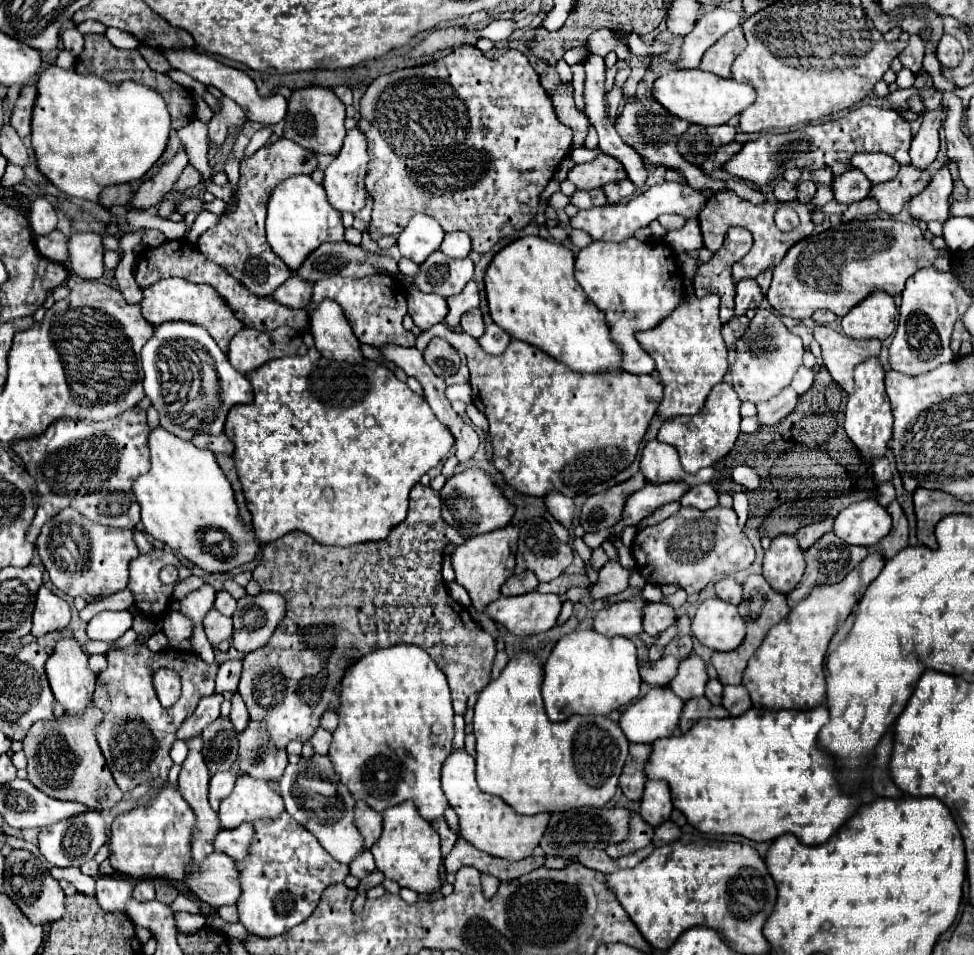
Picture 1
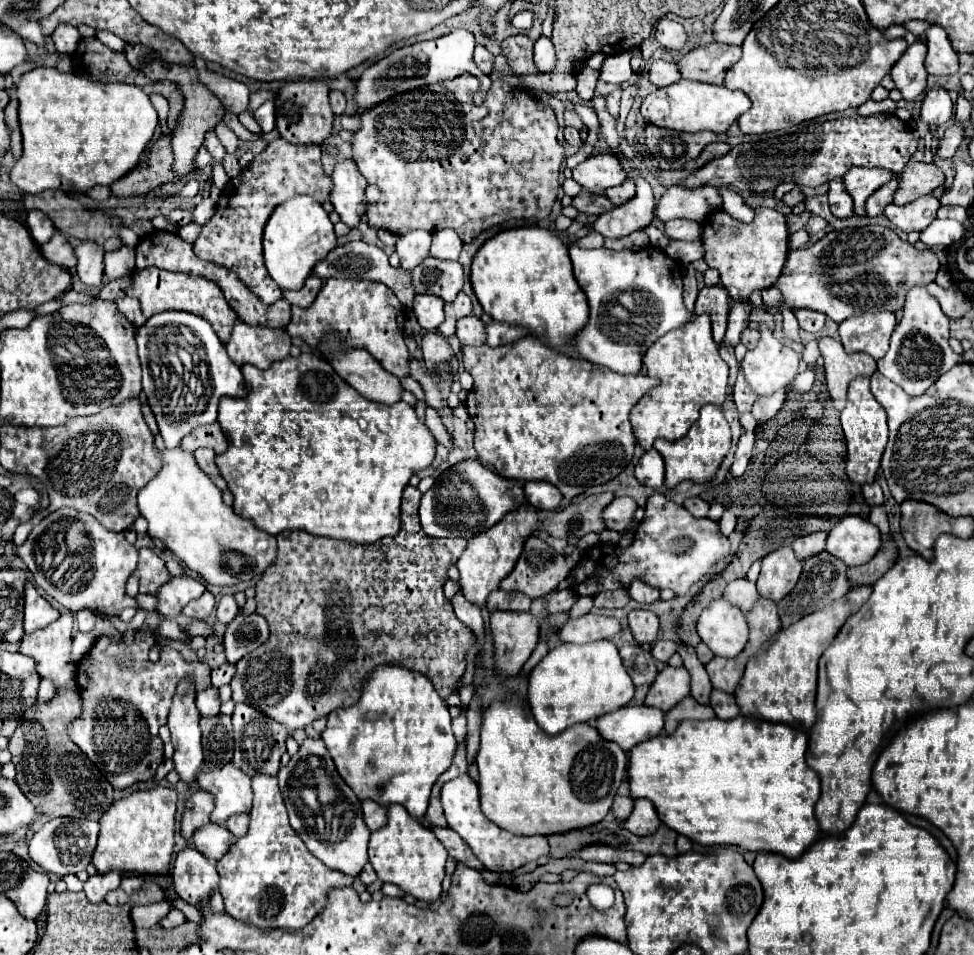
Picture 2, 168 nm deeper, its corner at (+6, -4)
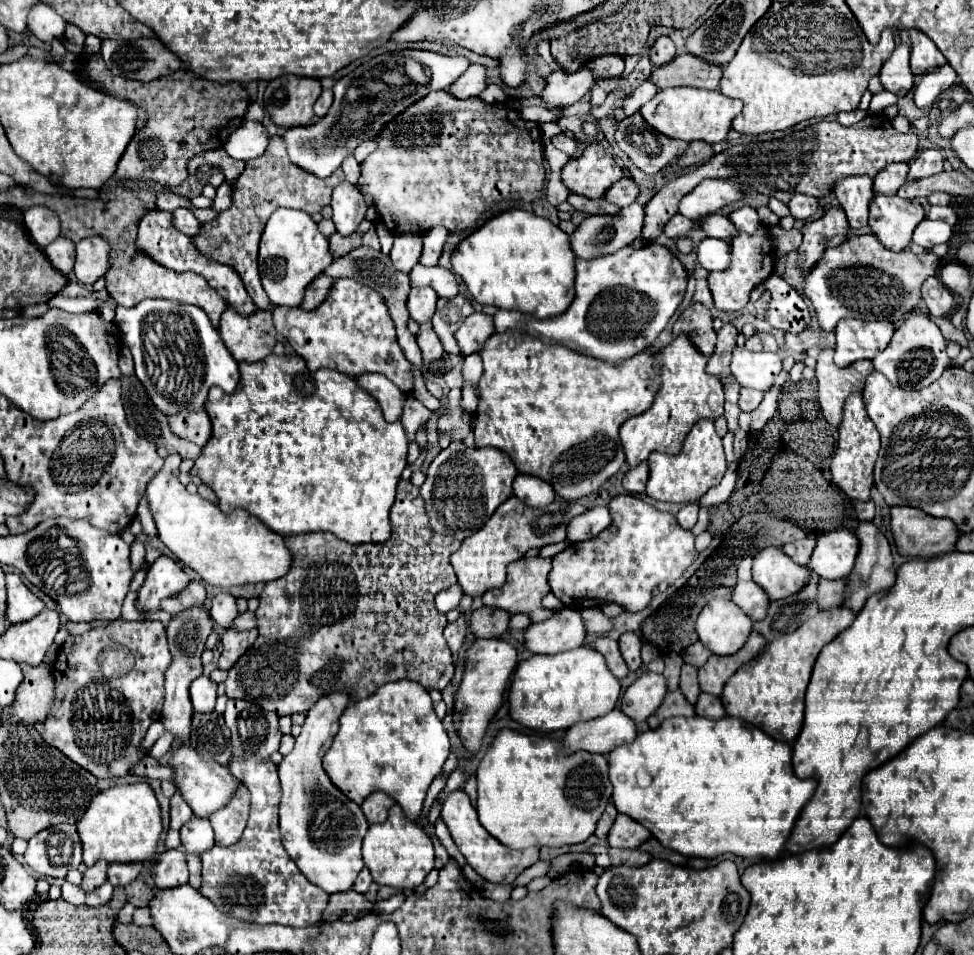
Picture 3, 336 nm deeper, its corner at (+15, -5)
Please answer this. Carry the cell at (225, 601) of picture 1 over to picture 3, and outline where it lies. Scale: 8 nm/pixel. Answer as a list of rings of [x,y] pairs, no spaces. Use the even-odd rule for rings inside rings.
[[[221,592],[213,598],[211,602],[211,618],[223,626],[223,628],[229,628],[231,620],[237,616],[237,606],[235,606],[235,598],[229,594],[229,592]]]

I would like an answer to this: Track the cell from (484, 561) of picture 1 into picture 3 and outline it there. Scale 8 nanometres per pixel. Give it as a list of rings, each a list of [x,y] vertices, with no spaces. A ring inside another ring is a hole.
[[[511,496],[495,510],[489,522],[473,536],[465,538],[461,548],[451,556],[459,586],[471,598],[483,596],[491,588],[501,588],[505,584],[505,568],[509,562],[525,556],[531,548],[543,548],[547,544],[567,540],[569,522],[583,512],[587,512],[587,508],[579,502],[569,504],[565,500],[555,500],[543,508],[529,508],[517,496]]]

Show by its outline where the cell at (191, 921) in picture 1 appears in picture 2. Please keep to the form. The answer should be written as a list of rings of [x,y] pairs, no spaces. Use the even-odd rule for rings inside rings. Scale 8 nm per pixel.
[[[170,909],[170,913],[168,913],[166,917],[160,919],[160,925],[166,929],[173,929],[178,927],[178,925],[182,925],[184,921],[186,921],[186,917],[184,917],[182,911],[178,911],[178,909]]]

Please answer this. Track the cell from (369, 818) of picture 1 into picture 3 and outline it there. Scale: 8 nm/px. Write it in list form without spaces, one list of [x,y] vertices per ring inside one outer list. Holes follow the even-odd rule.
[[[373,792],[365,798],[365,802],[361,804],[361,810],[367,818],[369,824],[375,824],[375,822],[385,822],[387,818],[387,810],[395,804],[393,798],[389,798],[387,794],[383,792]]]

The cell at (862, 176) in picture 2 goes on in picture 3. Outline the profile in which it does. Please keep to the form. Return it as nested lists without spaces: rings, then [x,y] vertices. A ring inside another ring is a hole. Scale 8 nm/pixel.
[[[845,176],[837,186],[833,186],[833,194],[847,212],[851,228],[863,228],[867,224],[869,202],[873,198],[871,188],[873,180],[869,176]]]

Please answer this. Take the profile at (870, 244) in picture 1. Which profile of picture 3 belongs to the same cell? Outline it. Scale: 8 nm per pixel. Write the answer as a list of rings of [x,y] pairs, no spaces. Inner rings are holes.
[[[875,234],[847,238],[835,248],[827,248],[817,266],[803,276],[803,294],[813,302],[823,330],[835,330],[843,318],[859,320],[899,320],[921,302],[921,284],[939,266],[935,254],[893,252]]]

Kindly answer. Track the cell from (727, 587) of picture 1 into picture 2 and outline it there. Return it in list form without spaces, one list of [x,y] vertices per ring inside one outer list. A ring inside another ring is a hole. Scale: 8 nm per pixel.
[[[736,579],[736,581],[728,583],[728,587],[724,591],[724,599],[728,599],[732,605],[736,605],[744,613],[748,613],[760,599],[760,593],[756,589],[756,583],[748,581],[748,579]]]

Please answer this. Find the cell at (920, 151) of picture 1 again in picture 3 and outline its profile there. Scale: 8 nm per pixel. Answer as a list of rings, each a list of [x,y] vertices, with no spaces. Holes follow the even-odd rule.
[[[949,64],[937,68],[935,72],[925,74],[921,78],[921,82],[917,84],[915,96],[913,96],[917,108],[929,108],[929,106],[933,106],[939,100],[941,92],[945,92],[955,80],[957,80],[957,72]]]

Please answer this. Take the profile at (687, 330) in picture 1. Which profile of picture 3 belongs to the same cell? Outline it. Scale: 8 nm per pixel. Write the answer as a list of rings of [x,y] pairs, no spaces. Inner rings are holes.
[[[679,334],[655,354],[655,362],[659,364],[659,388],[655,392],[655,400],[649,410],[637,414],[621,424],[621,442],[627,456],[629,466],[637,466],[647,460],[653,450],[665,454],[677,454],[691,426],[701,418],[715,420],[723,414],[723,384],[713,374],[707,374],[707,356],[693,348],[691,338],[687,334]]]

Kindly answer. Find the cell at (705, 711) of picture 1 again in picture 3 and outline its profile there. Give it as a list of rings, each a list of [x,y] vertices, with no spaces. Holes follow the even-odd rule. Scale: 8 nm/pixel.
[[[675,690],[675,692],[669,692],[661,704],[661,708],[647,720],[651,728],[657,728],[663,720],[671,718],[671,716],[695,716],[695,708],[687,702],[687,698]]]

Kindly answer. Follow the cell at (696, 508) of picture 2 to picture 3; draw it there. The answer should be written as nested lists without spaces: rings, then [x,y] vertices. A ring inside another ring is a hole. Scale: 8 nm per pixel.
[[[693,502],[693,504],[685,504],[679,512],[677,512],[677,522],[681,526],[685,526],[687,530],[691,530],[697,522],[697,512],[699,512],[699,506]]]

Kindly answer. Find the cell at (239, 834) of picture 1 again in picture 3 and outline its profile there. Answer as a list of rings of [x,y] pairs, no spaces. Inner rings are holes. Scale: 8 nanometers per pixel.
[[[193,816],[181,828],[181,850],[187,854],[203,854],[205,850],[213,848],[213,828],[209,820]]]

